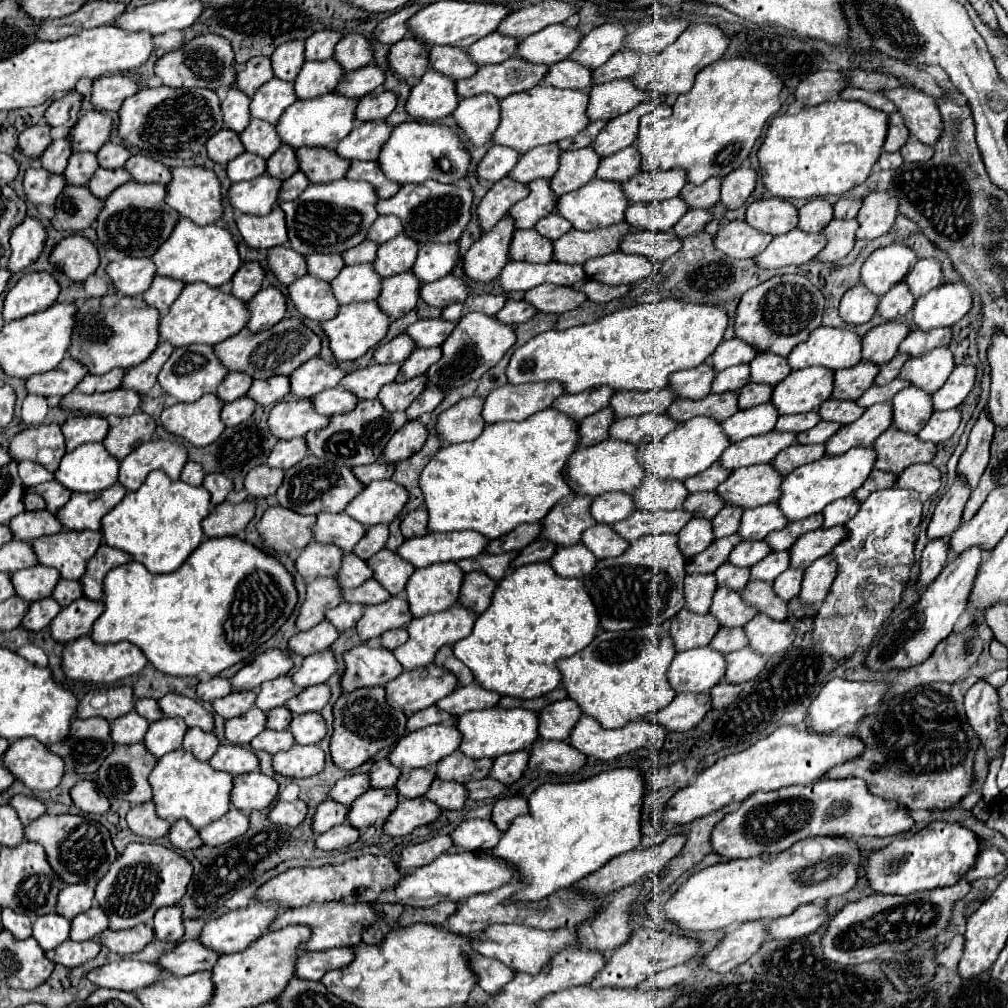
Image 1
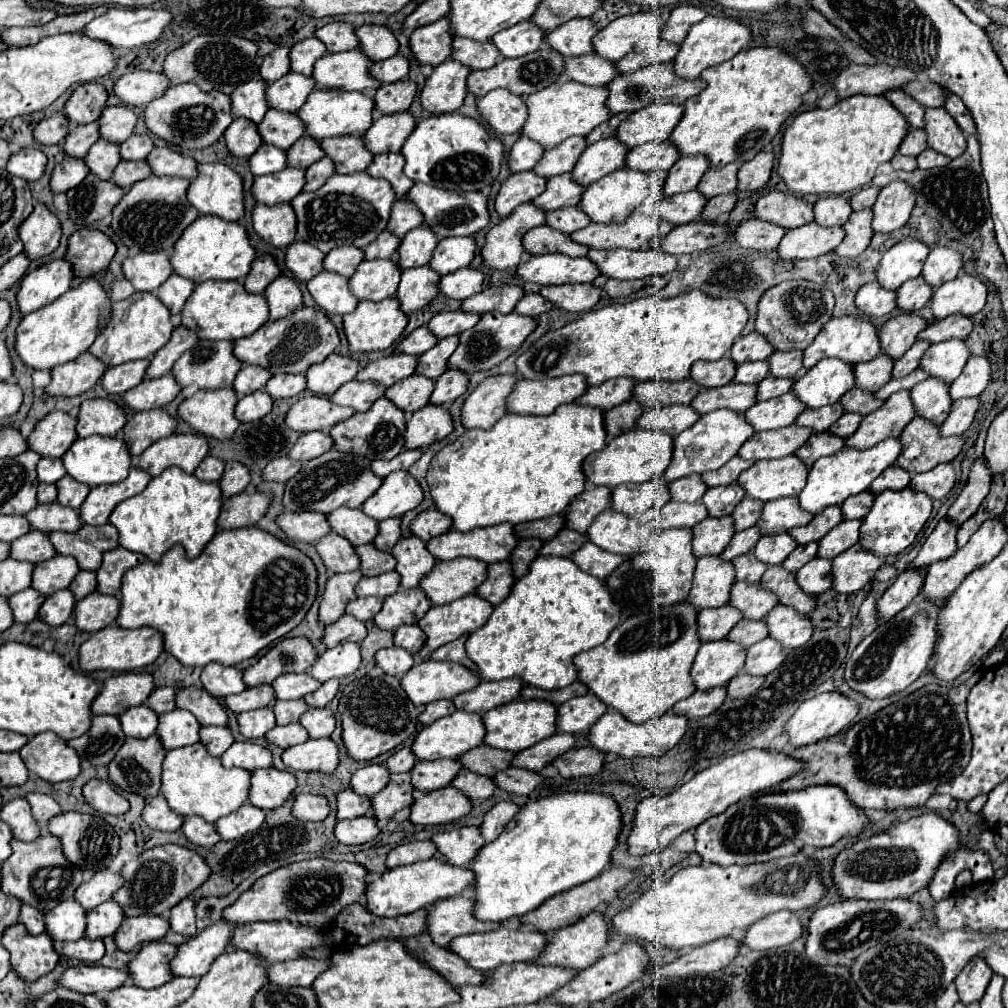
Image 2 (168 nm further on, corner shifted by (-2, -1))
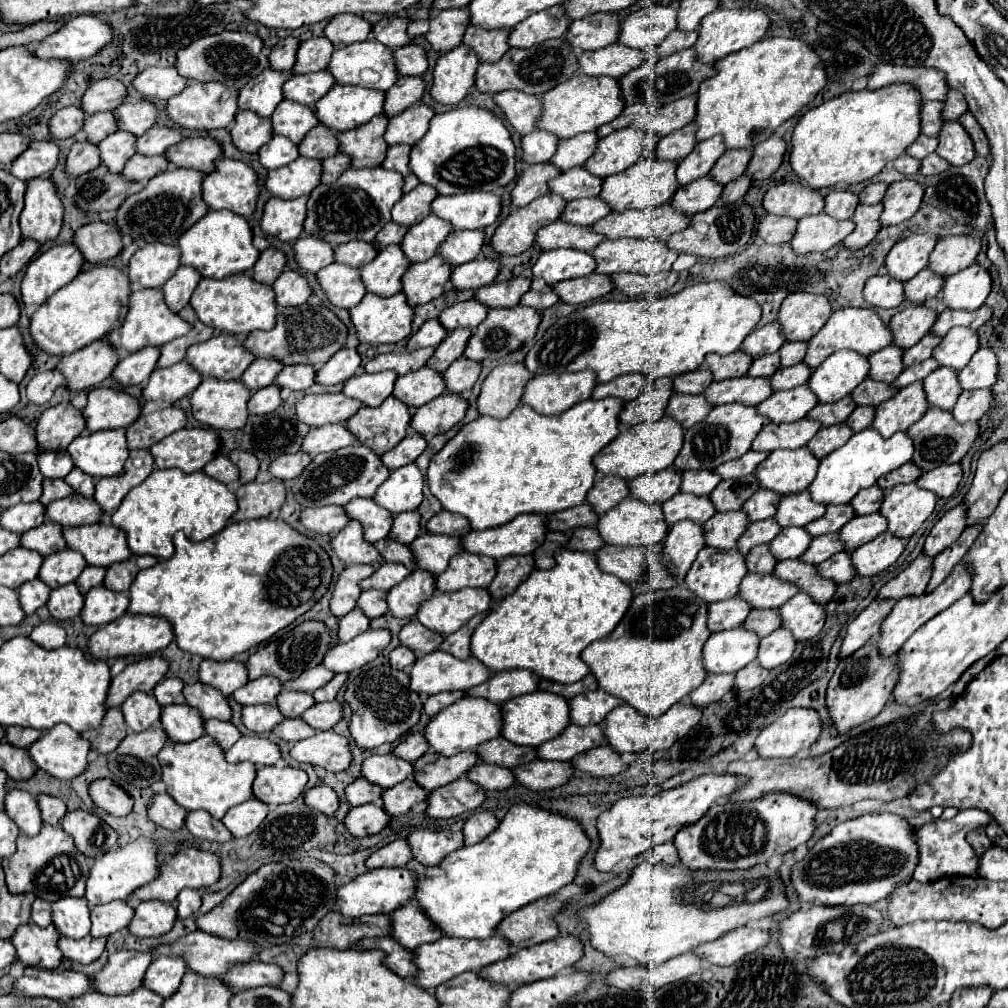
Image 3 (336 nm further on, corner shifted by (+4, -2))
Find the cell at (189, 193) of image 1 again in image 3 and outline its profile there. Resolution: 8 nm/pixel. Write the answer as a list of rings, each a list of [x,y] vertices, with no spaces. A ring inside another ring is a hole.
[[[220,158],[216,170],[204,178],[204,202],[212,210],[226,208],[248,218],[260,196],[256,172],[242,160]]]

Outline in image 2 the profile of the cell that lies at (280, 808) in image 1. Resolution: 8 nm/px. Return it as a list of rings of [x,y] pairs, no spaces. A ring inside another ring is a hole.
[[[300,793],[294,799],[292,811],[294,811],[294,817],[302,821],[324,821],[330,809],[324,797],[312,795],[312,793]]]

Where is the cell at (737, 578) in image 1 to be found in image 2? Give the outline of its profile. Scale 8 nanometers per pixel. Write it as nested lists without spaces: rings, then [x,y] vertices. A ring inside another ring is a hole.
[[[752,553],[740,555],[738,559],[732,561],[732,565],[736,571],[736,581],[748,581],[748,583],[758,583],[768,567],[766,563],[758,561]]]

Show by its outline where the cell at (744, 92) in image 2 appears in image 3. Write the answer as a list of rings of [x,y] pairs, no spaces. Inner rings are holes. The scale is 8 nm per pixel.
[[[772,36],[756,42],[754,46],[742,48],[740,52],[732,52],[724,56],[724,60],[716,62],[716,76],[706,78],[700,84],[698,92],[698,114],[694,118],[698,132],[696,140],[706,140],[716,134],[724,136],[726,148],[754,148],[756,144],[764,142],[768,136],[774,134],[774,130],[792,118],[796,112],[800,112],[806,104],[810,104],[816,94],[826,86],[826,70],[820,62],[820,56],[812,48],[810,42],[802,38],[784,38],[784,36]]]

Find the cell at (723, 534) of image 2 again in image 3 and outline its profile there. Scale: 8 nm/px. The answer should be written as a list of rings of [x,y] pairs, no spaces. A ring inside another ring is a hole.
[[[738,510],[738,512],[716,512],[704,524],[706,546],[718,548],[718,550],[736,548],[736,542],[744,534],[748,524],[750,524],[750,520],[742,510]]]

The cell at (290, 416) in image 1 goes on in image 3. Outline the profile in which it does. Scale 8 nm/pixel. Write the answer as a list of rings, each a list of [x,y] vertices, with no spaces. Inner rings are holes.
[[[308,394],[296,404],[298,420],[310,426],[344,424],[352,414],[360,410],[360,402],[338,394]]]

